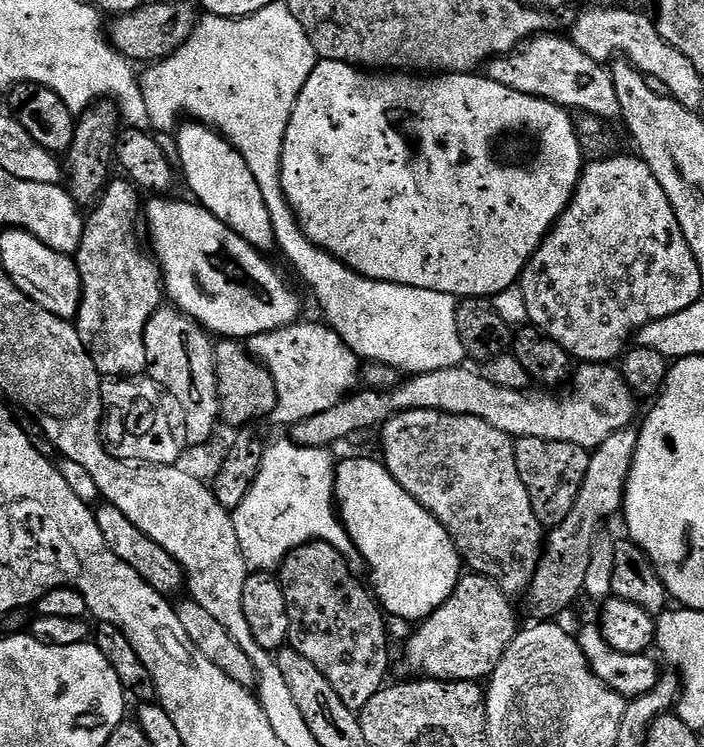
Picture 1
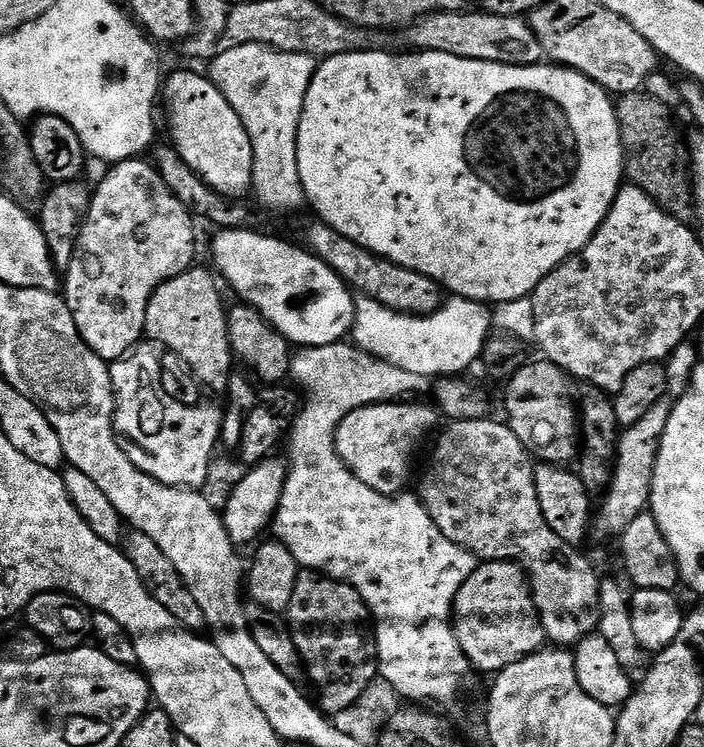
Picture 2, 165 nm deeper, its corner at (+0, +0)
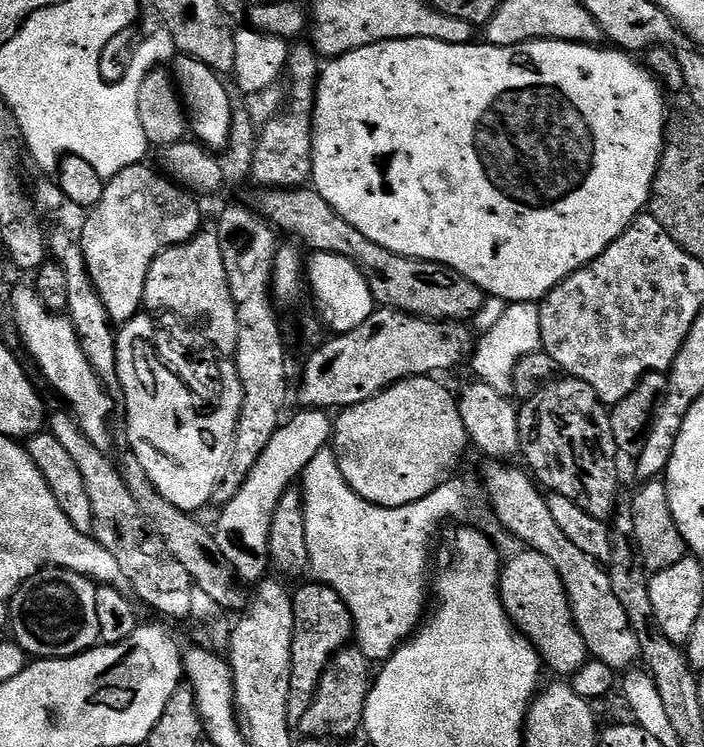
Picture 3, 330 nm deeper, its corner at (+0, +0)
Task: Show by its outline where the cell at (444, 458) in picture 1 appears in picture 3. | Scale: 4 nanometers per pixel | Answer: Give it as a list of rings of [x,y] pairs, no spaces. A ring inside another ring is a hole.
[[[492,462],[489,465],[489,468],[484,472],[484,484],[488,487],[489,494],[492,495],[492,508],[496,511],[497,518],[500,519],[498,521],[499,527],[504,528],[509,537],[515,538],[517,536],[524,543],[521,545],[525,549],[548,558],[558,570],[558,578],[562,578],[564,583],[564,589],[572,607],[572,616],[576,619],[578,630],[586,642],[589,657],[593,660],[606,662],[606,666],[610,666],[617,674],[635,669],[641,659],[638,638],[634,638],[630,618],[626,618],[626,610],[622,610],[618,598],[614,595],[614,589],[610,587],[607,571],[594,558],[586,558],[586,554],[582,554],[582,550],[578,550],[578,546],[574,546],[574,542],[570,542],[570,538],[566,538],[566,534],[562,534],[558,522],[554,522],[554,518],[550,518],[545,493],[541,491],[535,479],[523,467],[520,467],[521,469],[507,468],[509,465],[504,462]]]

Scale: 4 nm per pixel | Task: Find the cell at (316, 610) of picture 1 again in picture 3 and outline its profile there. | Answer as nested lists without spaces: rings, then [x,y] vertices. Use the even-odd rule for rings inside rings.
[[[307,582],[300,589],[295,589],[292,605],[294,606],[294,638],[292,639],[292,669],[290,670],[290,694],[288,695],[288,722],[298,726],[302,722],[302,714],[310,706],[310,702],[316,693],[316,687],[320,684],[322,674],[326,666],[339,654],[341,650],[349,647],[354,640],[354,629],[352,626],[352,615],[342,602],[342,598],[330,586]]]

